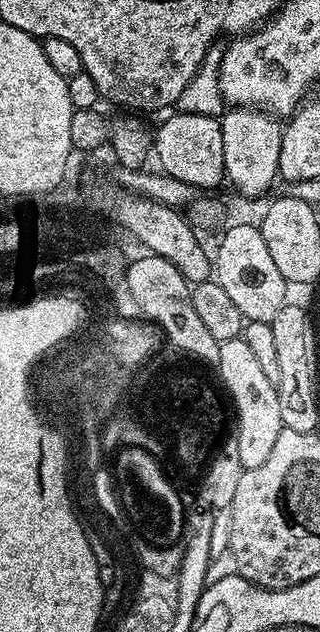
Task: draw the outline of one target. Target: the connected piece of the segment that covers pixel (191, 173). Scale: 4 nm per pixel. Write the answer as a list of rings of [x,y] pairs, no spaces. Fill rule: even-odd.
[[[172,112],[167,122],[154,130],[153,153],[159,156],[158,168],[168,173],[181,183],[189,183],[197,191],[213,191],[219,184],[224,184],[223,144],[219,121],[205,115]]]

